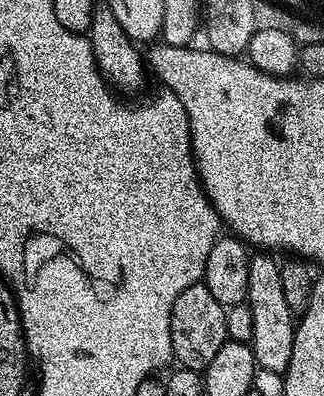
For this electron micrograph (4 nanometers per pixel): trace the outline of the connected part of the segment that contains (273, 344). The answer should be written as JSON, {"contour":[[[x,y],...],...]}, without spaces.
{"contour":[[[256,251],[248,258],[250,279],[248,280],[248,300],[250,315],[254,318],[254,335],[251,339],[252,354],[257,366],[268,373],[282,375],[286,367],[290,367],[290,354],[294,351],[294,335],[297,318],[290,303],[286,303],[286,295],[282,291],[281,262],[275,261],[268,251]]]}

